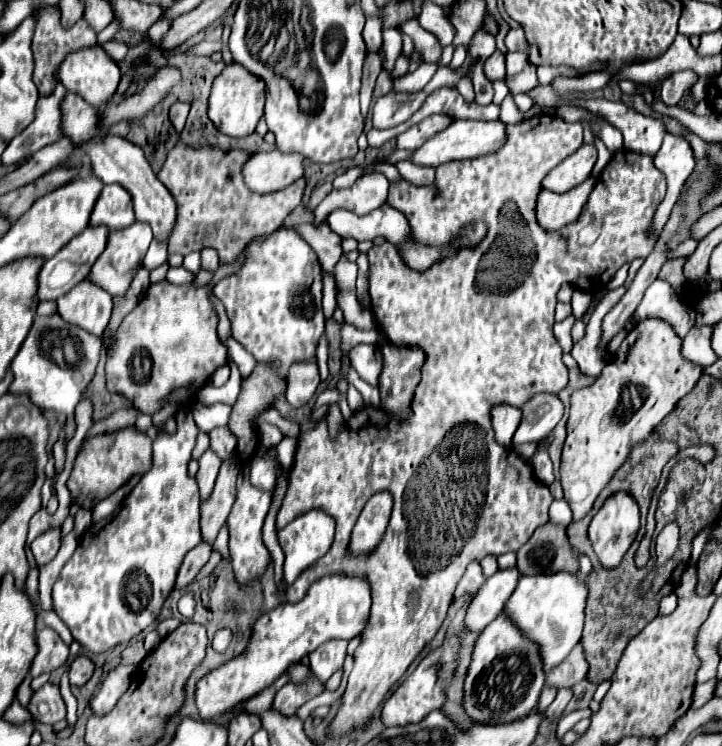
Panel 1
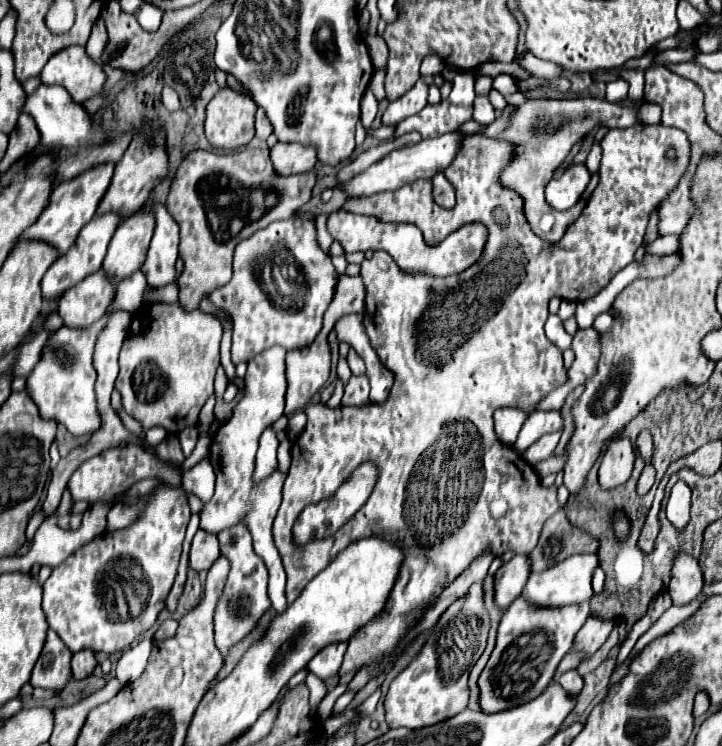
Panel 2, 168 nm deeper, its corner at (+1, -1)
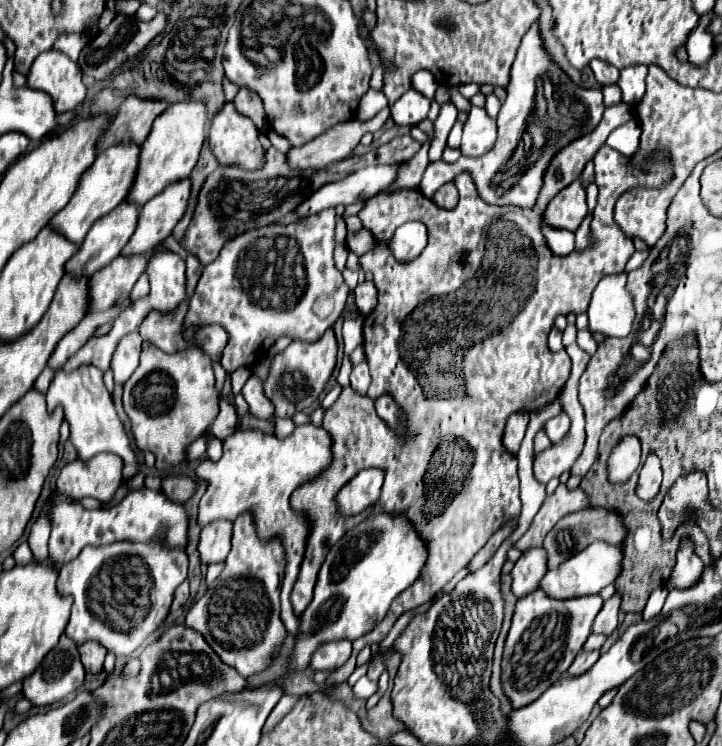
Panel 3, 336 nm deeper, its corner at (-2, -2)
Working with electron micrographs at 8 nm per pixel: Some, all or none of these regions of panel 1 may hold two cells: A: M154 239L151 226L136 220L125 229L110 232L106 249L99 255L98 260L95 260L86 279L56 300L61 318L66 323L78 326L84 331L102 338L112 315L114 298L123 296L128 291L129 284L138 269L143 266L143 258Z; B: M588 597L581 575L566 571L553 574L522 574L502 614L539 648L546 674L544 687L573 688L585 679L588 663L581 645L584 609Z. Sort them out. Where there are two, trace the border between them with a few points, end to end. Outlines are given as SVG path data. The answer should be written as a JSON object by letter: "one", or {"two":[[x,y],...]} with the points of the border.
{"A":{"two":[[86,279],[104,288],[113,298]]},"B":{"two":[[580,642],[558,665],[545,673]]}}

